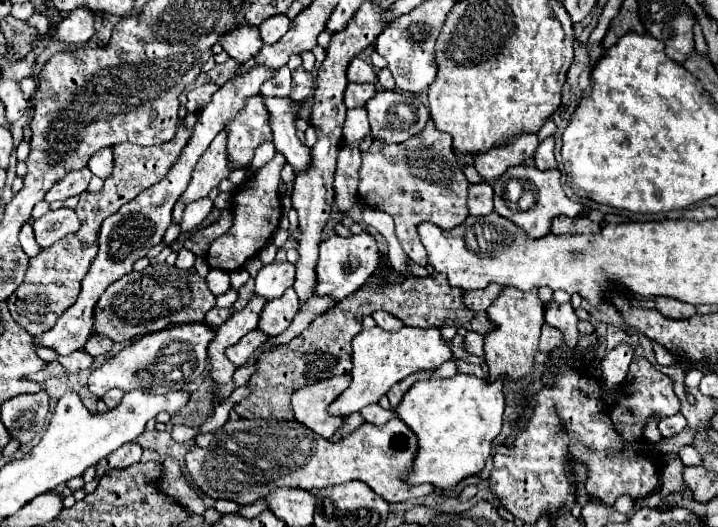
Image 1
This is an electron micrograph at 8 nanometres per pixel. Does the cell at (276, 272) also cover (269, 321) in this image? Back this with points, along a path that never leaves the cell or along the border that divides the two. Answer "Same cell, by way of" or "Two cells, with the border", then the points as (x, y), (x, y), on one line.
Two cells, with the border (267, 301), (272, 301), (274, 300), (274, 298), (280, 298), (280, 296), (282, 296), (282, 294), (284, 294), (284, 292), (288, 288), (293, 287)

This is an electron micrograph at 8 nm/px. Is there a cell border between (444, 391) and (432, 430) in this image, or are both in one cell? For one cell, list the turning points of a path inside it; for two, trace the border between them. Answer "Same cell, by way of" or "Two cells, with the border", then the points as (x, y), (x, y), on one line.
Same cell, by way of (438, 409)

